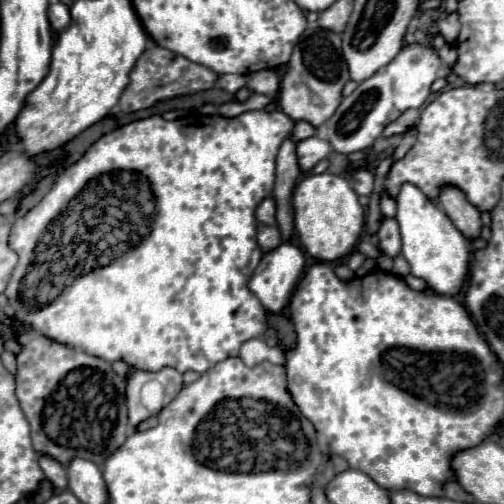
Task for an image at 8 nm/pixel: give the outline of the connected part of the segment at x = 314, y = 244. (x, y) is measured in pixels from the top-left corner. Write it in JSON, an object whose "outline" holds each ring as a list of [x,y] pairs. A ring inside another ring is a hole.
{"outline":[[[330,172],[306,176],[302,182],[298,182],[292,202],[296,210],[296,232],[312,258],[320,262],[334,262],[354,252],[364,226],[364,208],[360,206],[358,194],[352,190],[346,178]]]}

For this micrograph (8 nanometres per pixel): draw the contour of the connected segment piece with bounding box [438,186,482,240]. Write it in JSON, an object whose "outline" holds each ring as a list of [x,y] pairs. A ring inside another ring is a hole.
{"outline":[[[454,186],[444,188],[438,200],[444,214],[452,220],[452,224],[462,232],[464,238],[476,240],[480,236],[480,228],[482,228],[480,210],[474,208],[458,188]]]}

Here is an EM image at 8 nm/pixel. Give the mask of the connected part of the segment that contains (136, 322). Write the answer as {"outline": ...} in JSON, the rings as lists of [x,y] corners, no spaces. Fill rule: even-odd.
{"outline":[[[250,110],[250,112],[242,112],[240,116],[234,116],[234,118],[226,118],[220,114],[214,114],[214,116],[192,114],[192,116],[180,118],[180,122],[164,120],[160,114],[154,114],[154,116],[148,116],[142,120],[134,120],[130,124],[116,128],[116,130],[104,134],[102,138],[98,138],[76,164],[66,168],[66,172],[50,188],[50,192],[32,210],[28,210],[22,218],[18,218],[12,224],[10,248],[18,254],[18,266],[12,272],[12,278],[10,278],[4,294],[8,296],[8,302],[14,308],[16,318],[22,320],[24,324],[32,326],[34,330],[54,338],[56,342],[80,348],[86,354],[98,356],[106,362],[124,360],[134,370],[154,372],[154,370],[162,370],[164,366],[172,366],[180,372],[194,370],[194,372],[202,374],[202,372],[210,370],[210,366],[216,366],[218,362],[222,362],[230,356],[238,356],[242,342],[246,342],[250,338],[258,338],[268,330],[268,312],[258,302],[258,298],[254,298],[254,294],[248,288],[250,274],[254,274],[256,266],[260,262],[260,256],[262,256],[262,250],[256,242],[256,214],[254,212],[258,208],[258,204],[272,194],[276,154],[278,154],[280,144],[290,134],[292,126],[294,126],[294,122],[280,110]]]}

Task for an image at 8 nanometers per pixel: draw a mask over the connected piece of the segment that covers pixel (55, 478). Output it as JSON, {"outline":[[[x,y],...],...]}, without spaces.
{"outline":[[[40,456],[40,468],[46,474],[46,478],[52,482],[52,486],[66,490],[66,468],[60,466],[56,460],[48,458],[48,456]]]}

